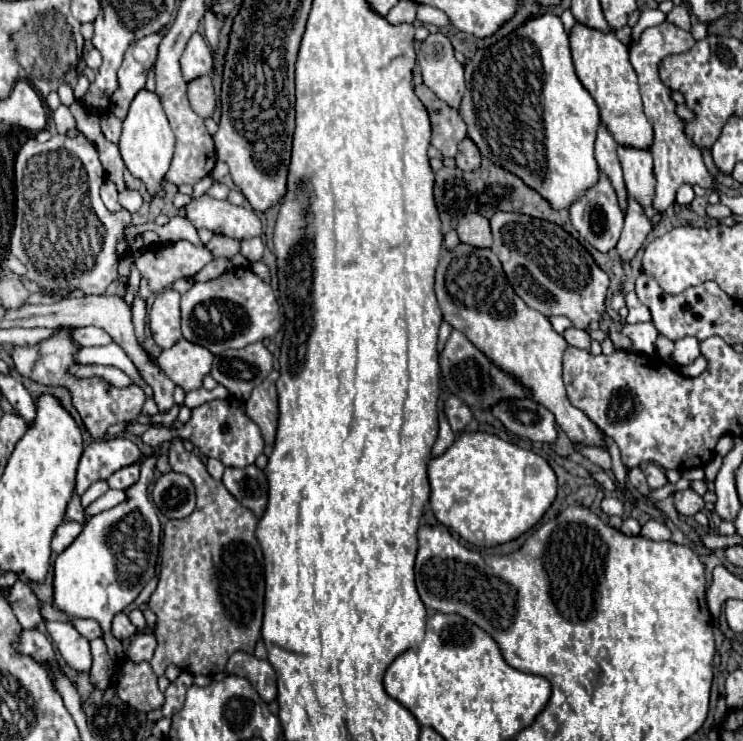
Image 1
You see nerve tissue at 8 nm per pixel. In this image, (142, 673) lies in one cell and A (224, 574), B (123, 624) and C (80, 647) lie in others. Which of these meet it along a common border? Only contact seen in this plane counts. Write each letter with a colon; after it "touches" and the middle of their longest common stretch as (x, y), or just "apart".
A: touches (153, 669)
B: apart
C: apart

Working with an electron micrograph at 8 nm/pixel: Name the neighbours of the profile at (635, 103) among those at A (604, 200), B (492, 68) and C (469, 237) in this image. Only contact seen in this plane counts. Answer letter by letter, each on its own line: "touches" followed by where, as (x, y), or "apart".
A: apart
B: touches (580, 80)
C: apart

